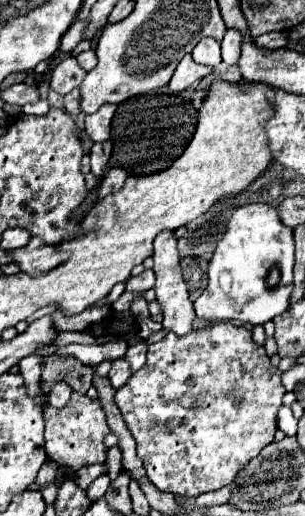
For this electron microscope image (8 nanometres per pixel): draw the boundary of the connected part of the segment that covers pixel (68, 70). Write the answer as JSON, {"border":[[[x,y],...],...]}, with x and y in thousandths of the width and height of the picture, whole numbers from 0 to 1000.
{"border":[[[220,110],[207,122],[193,122],[174,138],[174,153],[167,153],[167,169],[174,176],[187,176],[193,184],[220,184],[239,172],[252,172],[266,165],[266,157],[279,153],[285,138],[272,130],[259,130],[246,110]]]}

